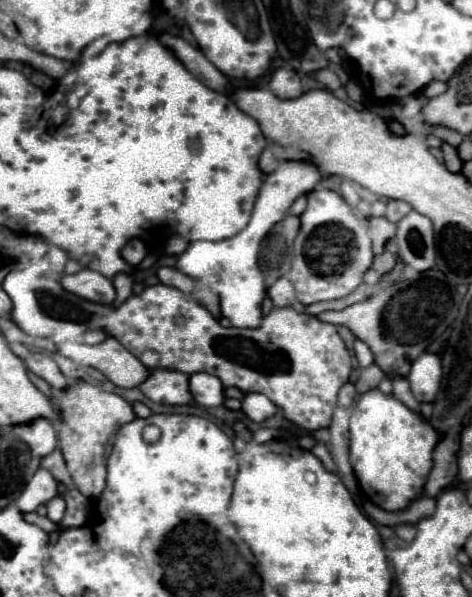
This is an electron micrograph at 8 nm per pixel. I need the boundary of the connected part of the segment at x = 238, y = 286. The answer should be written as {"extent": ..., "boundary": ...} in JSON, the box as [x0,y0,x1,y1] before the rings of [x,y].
{"extent":[176,161,322,329],"boundary":[[[282,161],[274,173],[266,175],[266,181],[262,183],[262,191],[254,203],[250,223],[240,233],[222,241],[196,241],[178,257],[176,269],[180,269],[182,273],[194,279],[196,279],[196,271],[212,273],[212,275],[206,275],[206,279],[214,279],[212,281],[214,289],[220,293],[222,315],[234,327],[256,329],[260,325],[262,299],[266,295],[264,277],[258,269],[258,255],[256,255],[260,249],[260,241],[270,233],[270,229],[280,219],[284,219],[284,213],[288,213],[290,205],[300,195],[308,195],[320,181],[322,181],[322,175],[316,165],[310,165],[310,161]]]}

